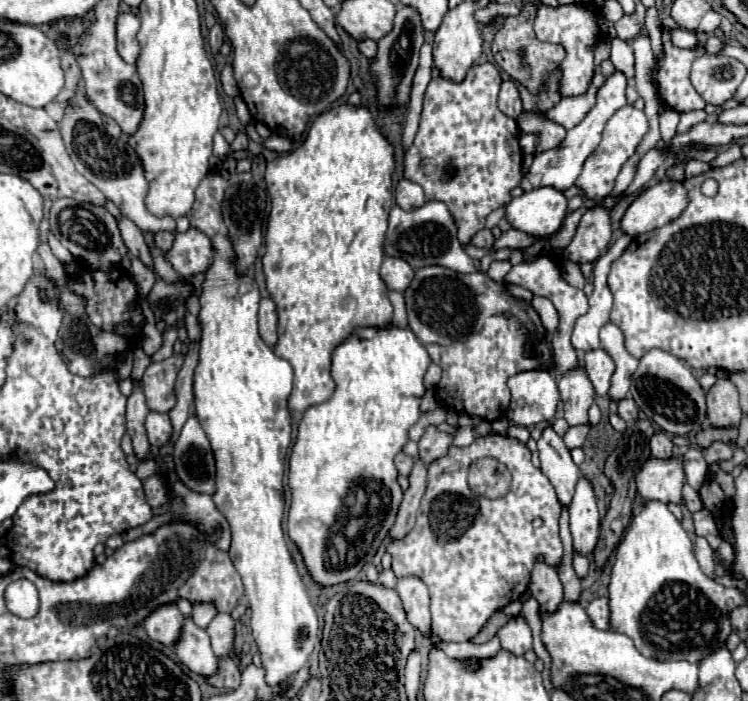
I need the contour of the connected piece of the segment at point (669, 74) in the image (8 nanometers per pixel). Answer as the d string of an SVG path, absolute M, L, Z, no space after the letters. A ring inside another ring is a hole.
M663 31L663 49L665 49L663 67L659 69L659 73L655 73L655 83L663 105L679 113L703 109L705 101L701 99L701 95L697 95L695 87L691 85L689 71L691 71L691 63L705 51L703 49L689 51L689 49L673 47L667 31Z

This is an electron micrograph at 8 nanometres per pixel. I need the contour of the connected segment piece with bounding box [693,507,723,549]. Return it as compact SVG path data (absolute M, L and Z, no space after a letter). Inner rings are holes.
M703 507L701 511L693 513L693 521L695 521L695 531L697 531L697 535L705 537L705 539L709 541L709 545L711 545L713 549L717 549L723 537L719 535L719 529L717 529L717 523L715 523L711 511Z

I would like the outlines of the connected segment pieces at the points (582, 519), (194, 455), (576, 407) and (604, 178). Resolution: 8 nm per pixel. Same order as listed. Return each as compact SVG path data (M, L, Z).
M585 477L579 479L569 505L569 529L573 535L573 549L581 555L589 555L599 539L599 511L591 483Z
M195 413L189 415L173 451L177 477L195 493L215 495L215 457Z
M575 369L565 373L559 381L559 393L561 393L561 401L565 405L565 419L571 427L587 423L587 409L593 403L595 391L593 385L589 381L589 377L585 375L583 369Z
M631 105L621 107L621 111L617 111L605 125L601 143L597 145L597 151L593 151L593 155L589 155L589 159L583 165L583 171L579 175L579 179L575 181L575 185L589 197L589 199L601 199L605 195L611 193L615 179L621 171L621 167L635 155L637 145L641 143L641 139L645 137L645 133L649 131L649 121L645 111L639 111Z

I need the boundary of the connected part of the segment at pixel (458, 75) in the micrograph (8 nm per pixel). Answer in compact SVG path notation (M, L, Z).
M463 1L455 9L447 11L443 17L441 27L435 31L433 41L433 67L439 69L443 79L453 79L455 83L461 83L465 79L469 67L479 59L481 55L481 43L483 43L483 27L473 17L475 1Z

